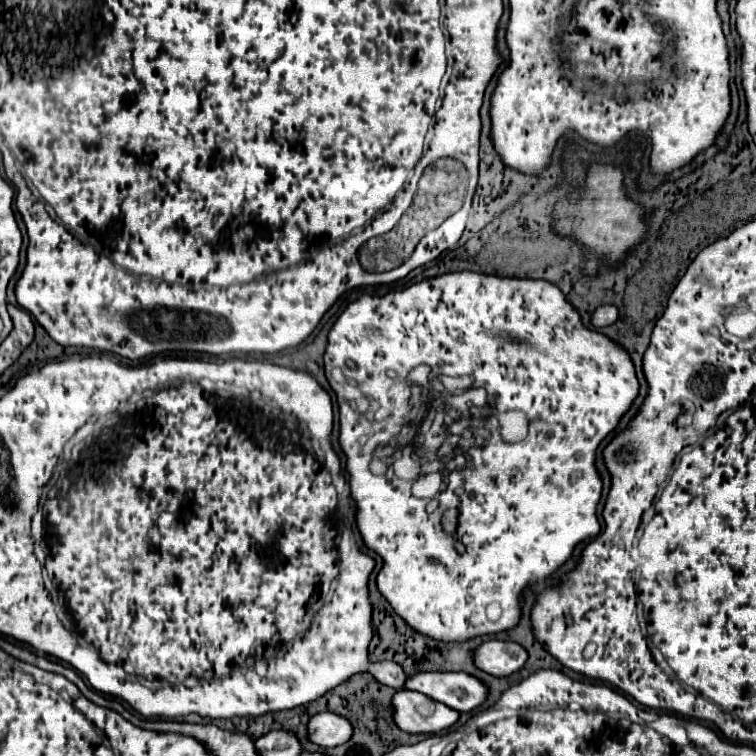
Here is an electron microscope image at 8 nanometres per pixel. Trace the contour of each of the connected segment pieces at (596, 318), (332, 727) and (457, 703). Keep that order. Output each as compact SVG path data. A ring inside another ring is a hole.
M602 305L594 311L592 315L592 323L596 327L606 327L606 325L612 325L616 319L620 317L620 311L616 305Z
M316 713L308 723L308 737L320 747L336 747L352 737L352 723L336 713Z
M418 673L408 677L406 689L420 691L456 711L472 711L488 699L488 685L470 673Z

